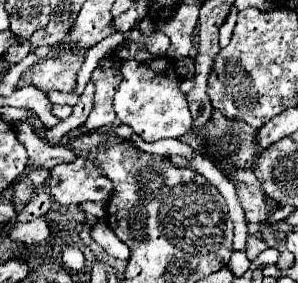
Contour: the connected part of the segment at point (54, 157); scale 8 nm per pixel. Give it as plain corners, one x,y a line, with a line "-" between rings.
21,121
17,127
17,139
25,145
27,149
27,155
29,155
29,161
27,161
27,167
23,171
23,175
27,175
29,171
33,171
35,167
37,169
51,169
59,163
67,163
67,161
73,161
75,159
75,151
71,151
69,147
63,147
63,145
49,145
43,137
35,135
31,125
27,121

